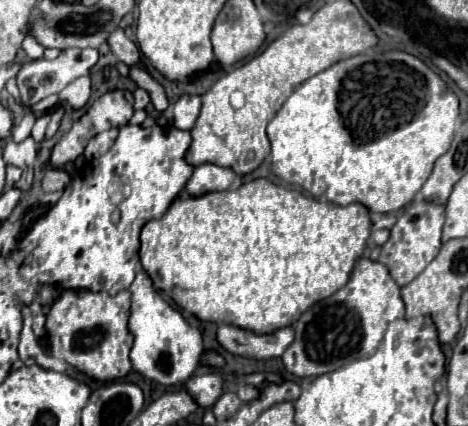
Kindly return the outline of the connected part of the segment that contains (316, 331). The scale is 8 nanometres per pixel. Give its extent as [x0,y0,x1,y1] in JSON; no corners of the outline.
[283,258,405,378]

